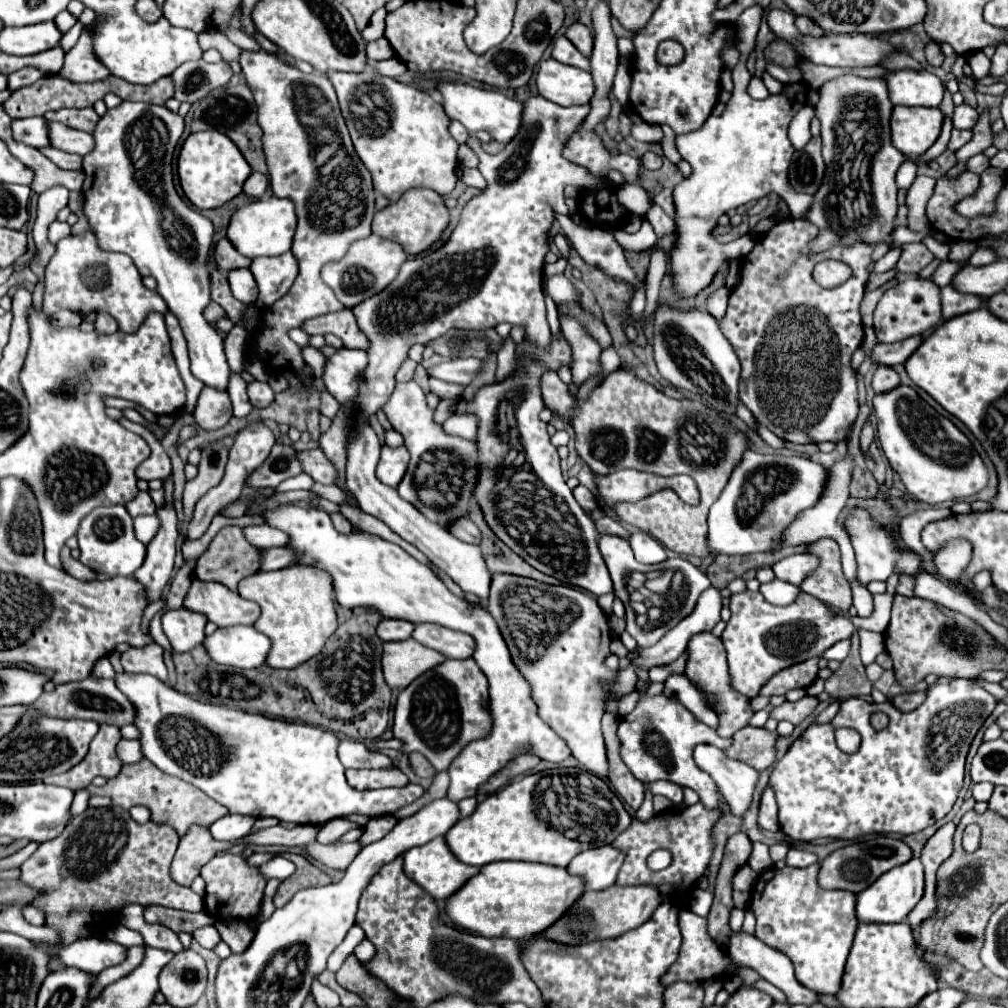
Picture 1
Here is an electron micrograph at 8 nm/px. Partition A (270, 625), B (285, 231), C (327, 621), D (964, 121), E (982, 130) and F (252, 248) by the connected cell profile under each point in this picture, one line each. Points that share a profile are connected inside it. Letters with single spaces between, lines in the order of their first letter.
A C
B F
D
E

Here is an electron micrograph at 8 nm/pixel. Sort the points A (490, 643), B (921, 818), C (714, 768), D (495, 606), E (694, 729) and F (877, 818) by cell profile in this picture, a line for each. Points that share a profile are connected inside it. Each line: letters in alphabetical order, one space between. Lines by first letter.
A
B F
C
D
E

